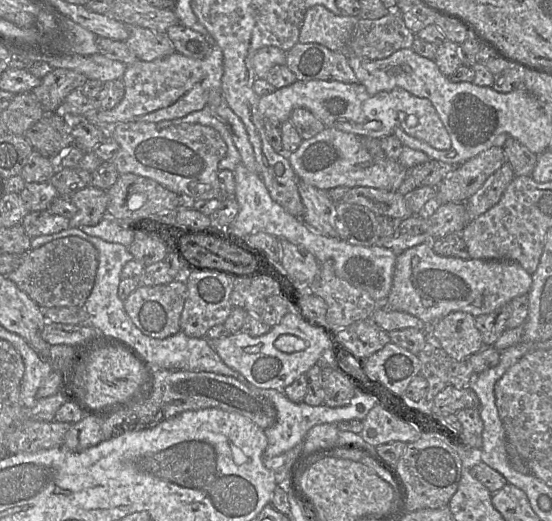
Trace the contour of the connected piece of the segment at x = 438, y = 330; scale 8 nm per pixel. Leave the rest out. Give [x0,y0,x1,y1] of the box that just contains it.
[432,312,485,361]

